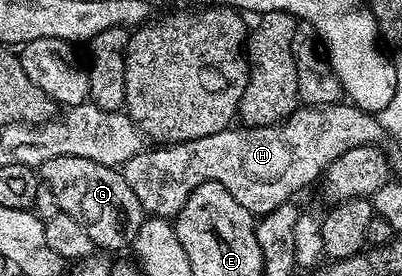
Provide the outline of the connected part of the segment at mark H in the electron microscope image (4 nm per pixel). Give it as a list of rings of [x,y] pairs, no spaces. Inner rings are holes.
[[[352,103],[298,107],[290,117],[277,125],[240,128],[230,127],[217,134],[207,135],[206,138],[151,147],[155,149],[146,148],[126,161],[123,172],[127,187],[135,191],[135,199],[139,199],[142,210],[154,217],[173,219],[200,184],[214,181],[222,184],[247,211],[254,215],[264,215],[293,199],[300,189],[307,188],[316,177],[318,180],[325,168],[339,159],[339,155],[343,155],[343,151],[351,151],[351,147],[360,145],[377,145],[380,137],[383,137],[380,120]]]

